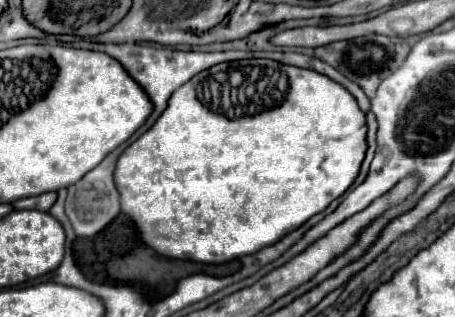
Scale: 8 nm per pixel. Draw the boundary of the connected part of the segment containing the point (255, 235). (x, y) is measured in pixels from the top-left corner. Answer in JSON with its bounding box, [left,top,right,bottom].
[115,59,367,263]

